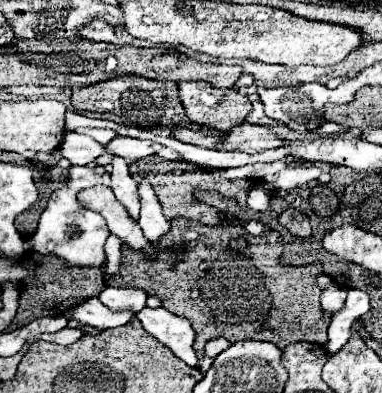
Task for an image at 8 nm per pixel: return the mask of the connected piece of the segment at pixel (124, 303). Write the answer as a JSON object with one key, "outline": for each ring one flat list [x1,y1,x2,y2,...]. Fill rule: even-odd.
{"outline":[[106,287,100,293,100,301,110,307,110,309,134,309,140,311,142,307,146,307,146,295,142,293,142,289,134,289,134,287]]}

